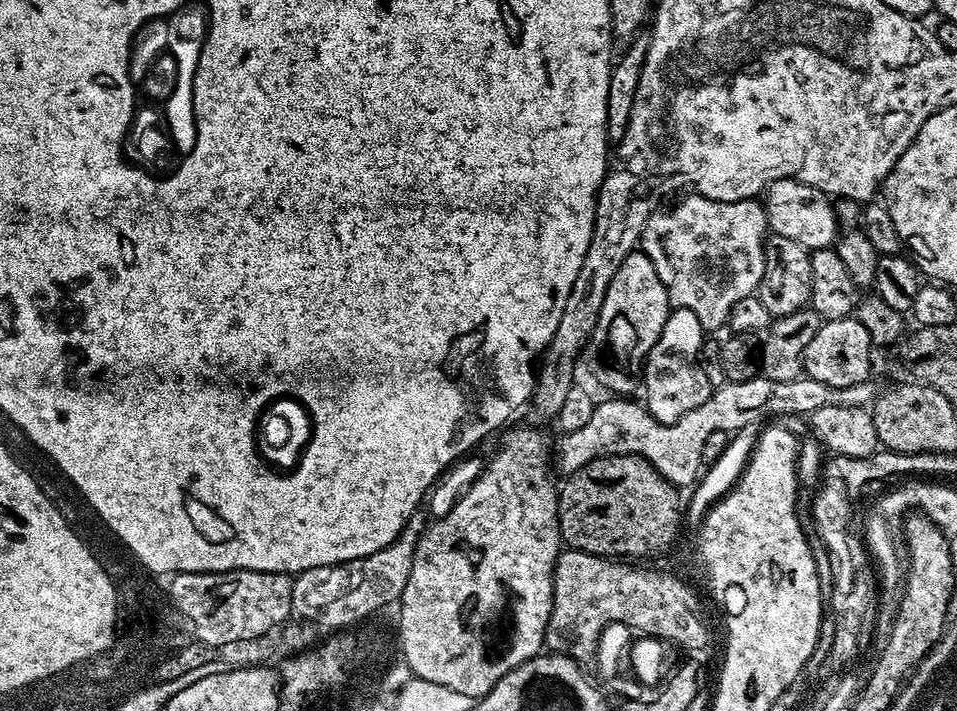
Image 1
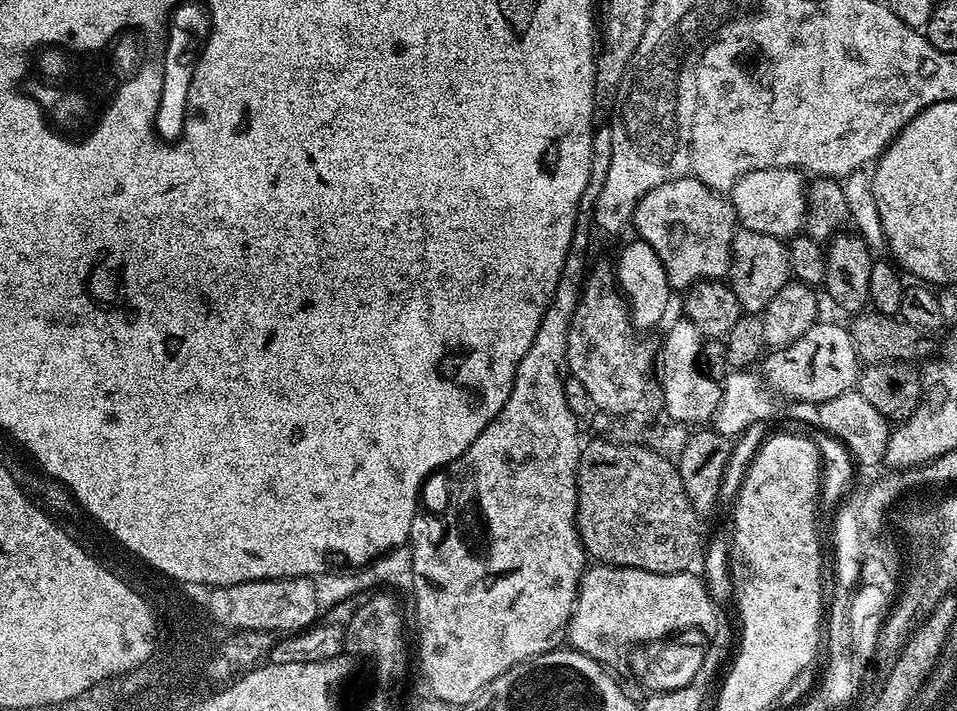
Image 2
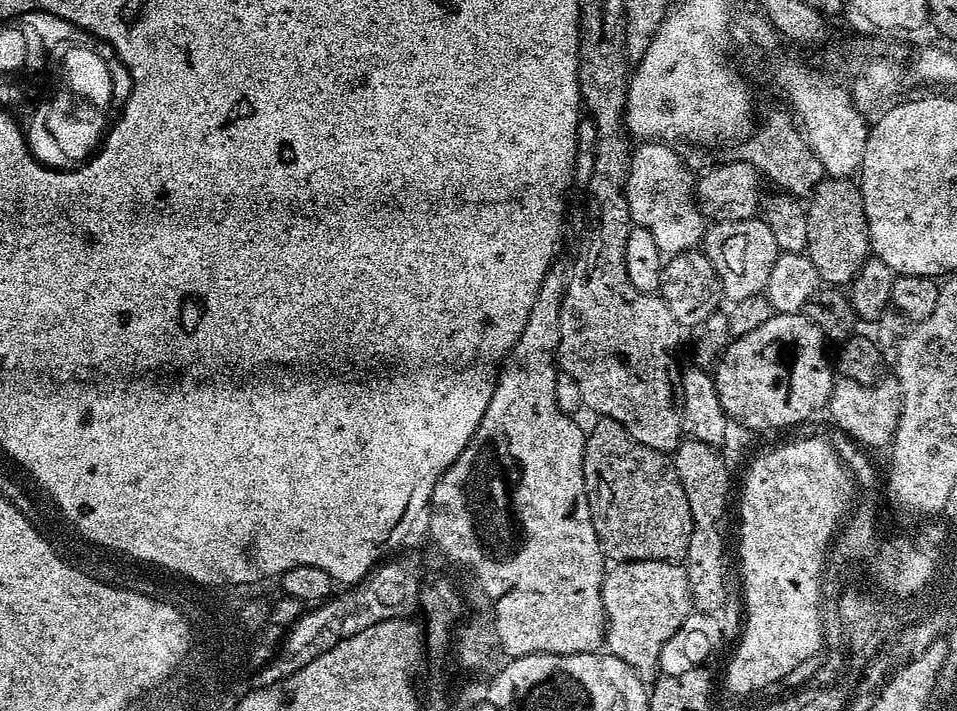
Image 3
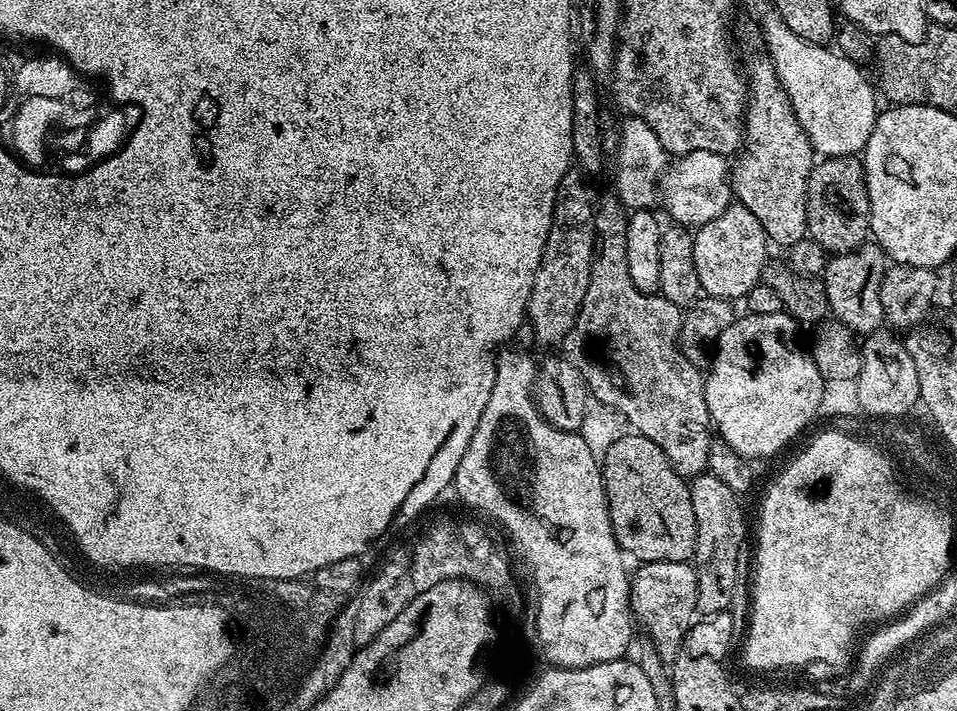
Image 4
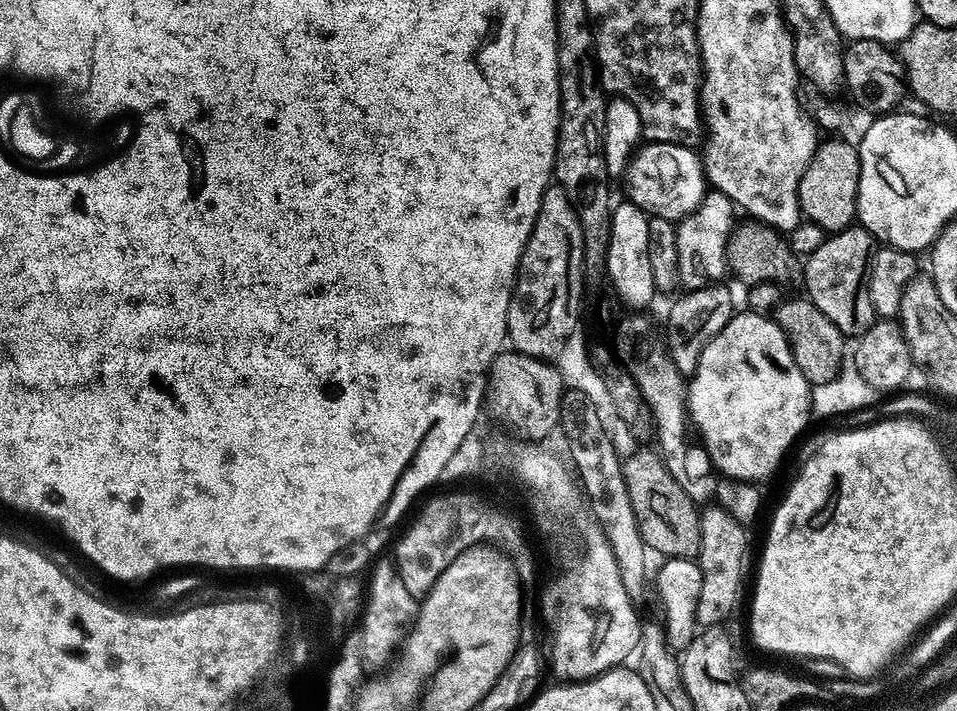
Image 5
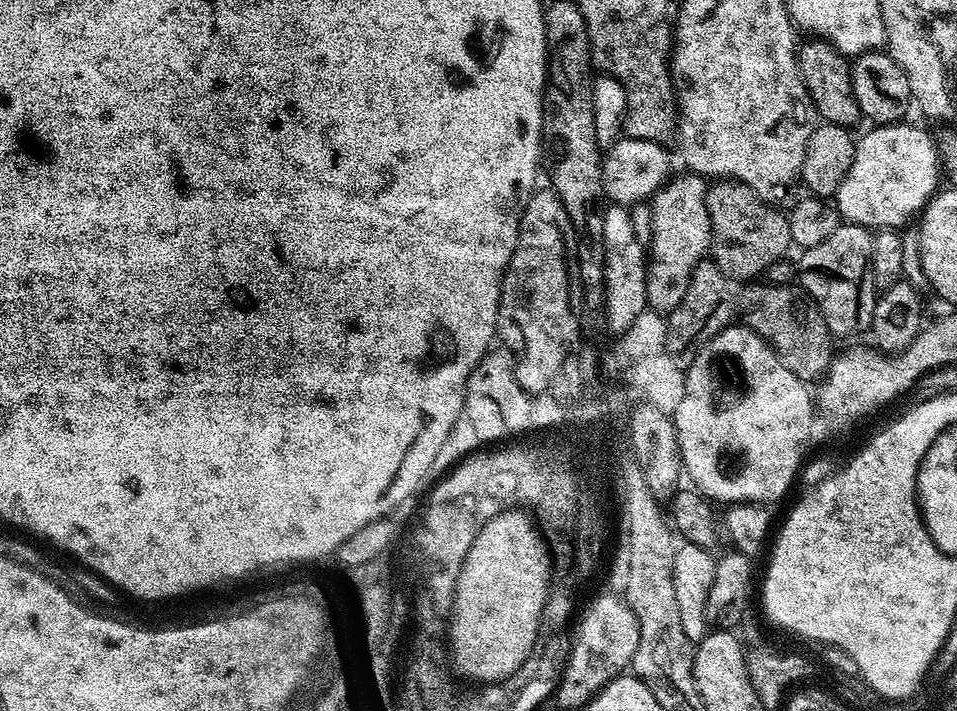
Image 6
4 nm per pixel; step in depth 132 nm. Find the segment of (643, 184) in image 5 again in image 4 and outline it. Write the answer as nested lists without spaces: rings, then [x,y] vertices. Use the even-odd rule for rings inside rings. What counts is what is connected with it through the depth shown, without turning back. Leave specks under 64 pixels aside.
[[[694,150],[673,159],[662,177],[662,204],[663,200],[665,210],[676,219],[673,221],[689,230],[718,218],[734,200],[729,161],[718,154],[710,154],[710,150]]]

